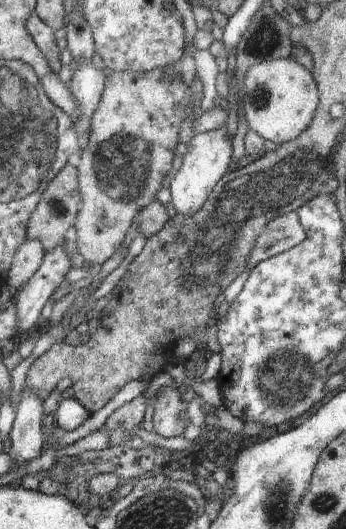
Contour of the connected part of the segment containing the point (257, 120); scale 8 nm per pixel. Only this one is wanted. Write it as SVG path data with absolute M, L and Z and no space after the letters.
M268 59L251 66L244 77L244 118L258 136L282 144L298 138L315 115L319 90L311 72L294 60Z

